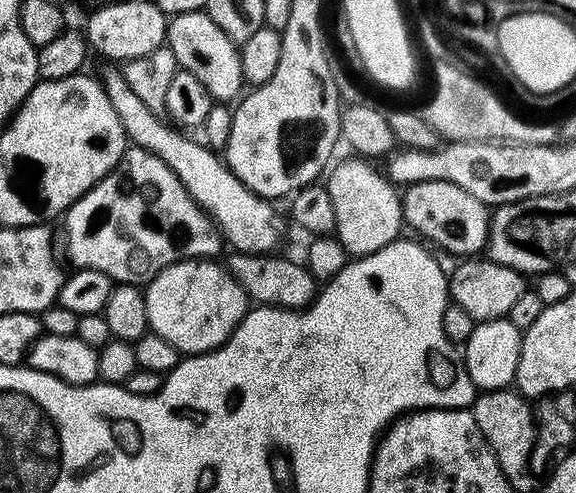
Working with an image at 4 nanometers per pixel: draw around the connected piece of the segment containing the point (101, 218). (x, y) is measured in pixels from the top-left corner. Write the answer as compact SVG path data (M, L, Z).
M130 146L123 158L113 166L112 171L108 175L103 176L86 195L79 197L69 206L69 210L63 216L63 222L65 222L65 251L69 254L70 261L74 263L72 266L77 269L83 267L95 269L99 273L108 275L110 279L116 281L118 284L148 284L149 280L157 276L160 271L167 269L167 265L178 263L184 259L213 259L220 253L221 247L223 248L221 231L217 228L216 223L210 219L207 212L198 203L193 202L193 198L187 193L183 181L179 181L179 177L175 177L173 170L159 157L155 157L155 153L145 151L141 147Z

